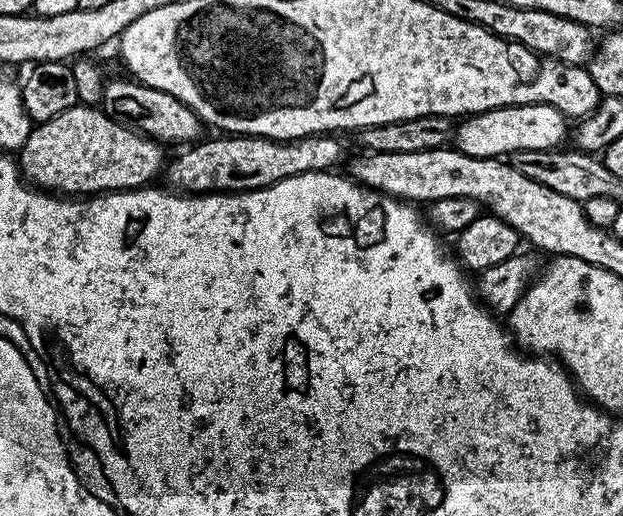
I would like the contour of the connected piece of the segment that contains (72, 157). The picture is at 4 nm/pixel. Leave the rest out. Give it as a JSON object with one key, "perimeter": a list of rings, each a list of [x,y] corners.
{"perimeter":[[[79,102],[32,129],[26,144],[19,150],[19,167],[22,177],[34,188],[66,198],[88,198],[102,192],[130,192],[132,188],[152,185],[156,181],[153,179],[162,175],[167,163],[165,152],[166,149],[151,137],[127,126],[119,126],[119,122],[112,120],[100,107]]]}

